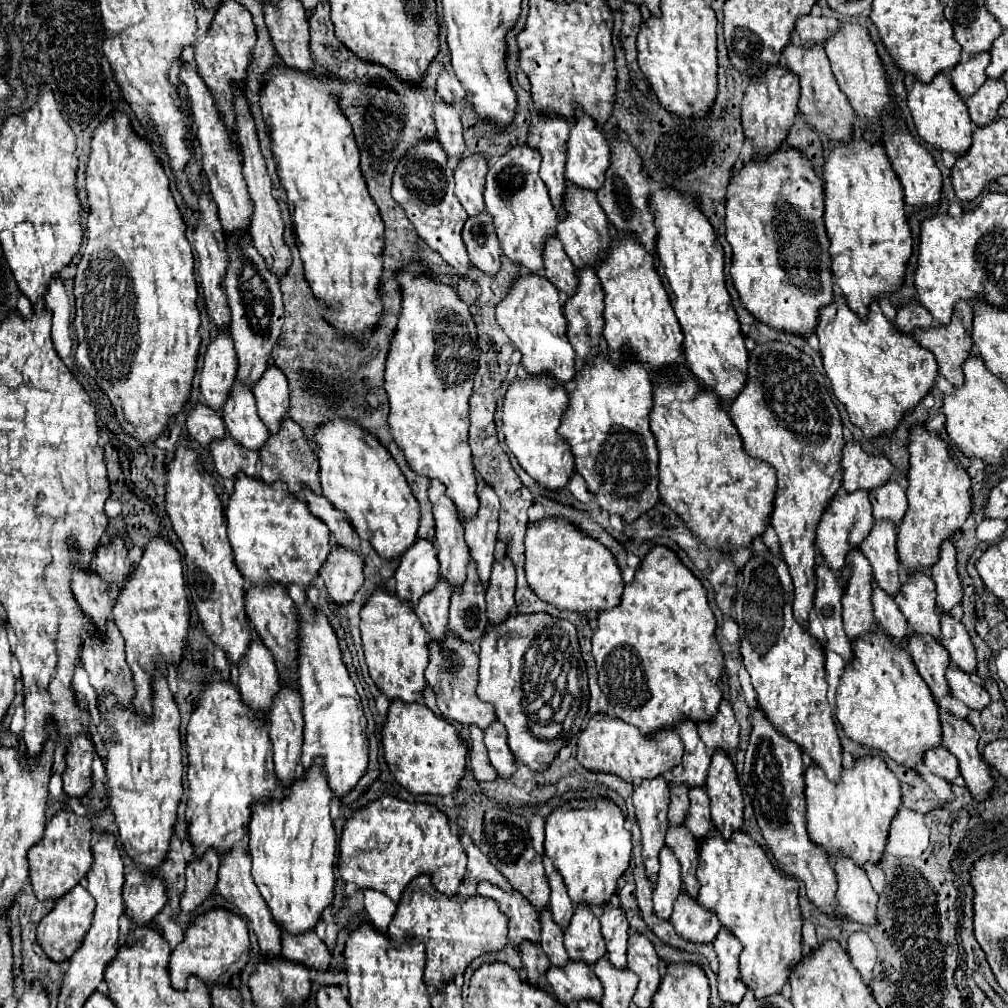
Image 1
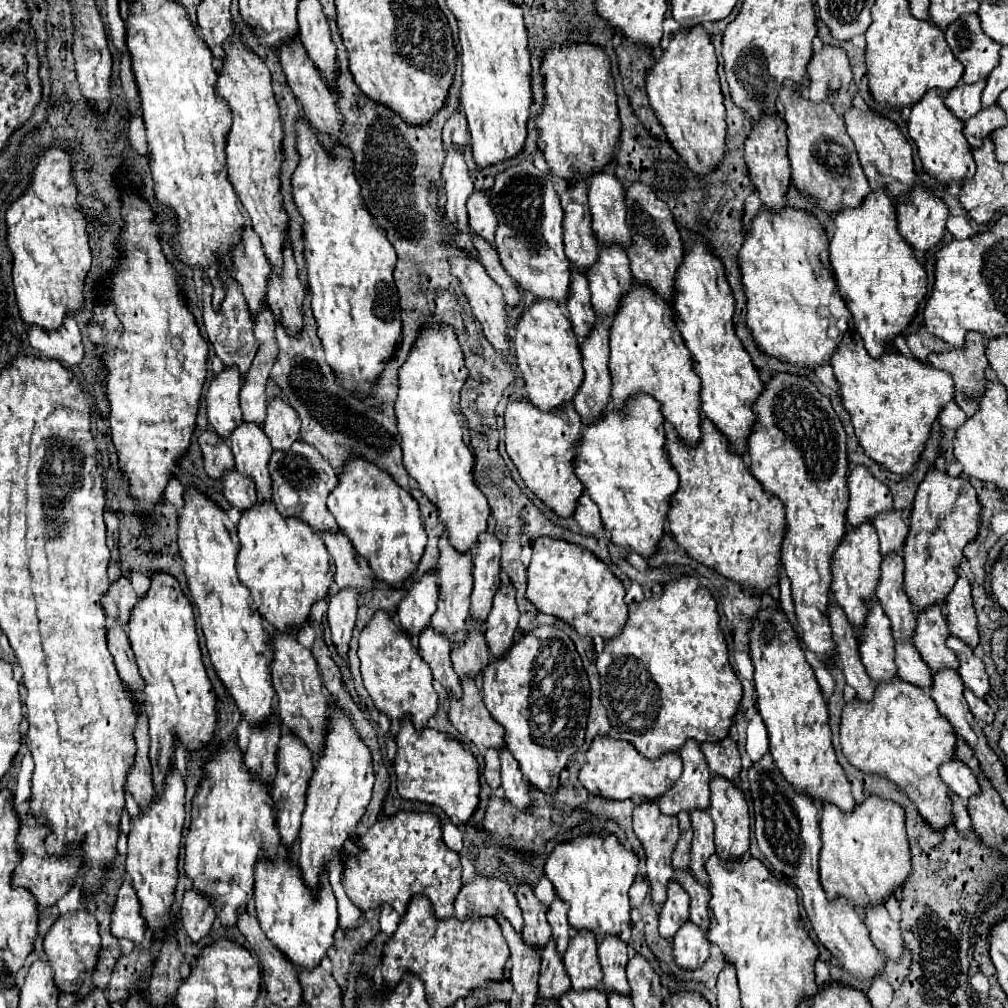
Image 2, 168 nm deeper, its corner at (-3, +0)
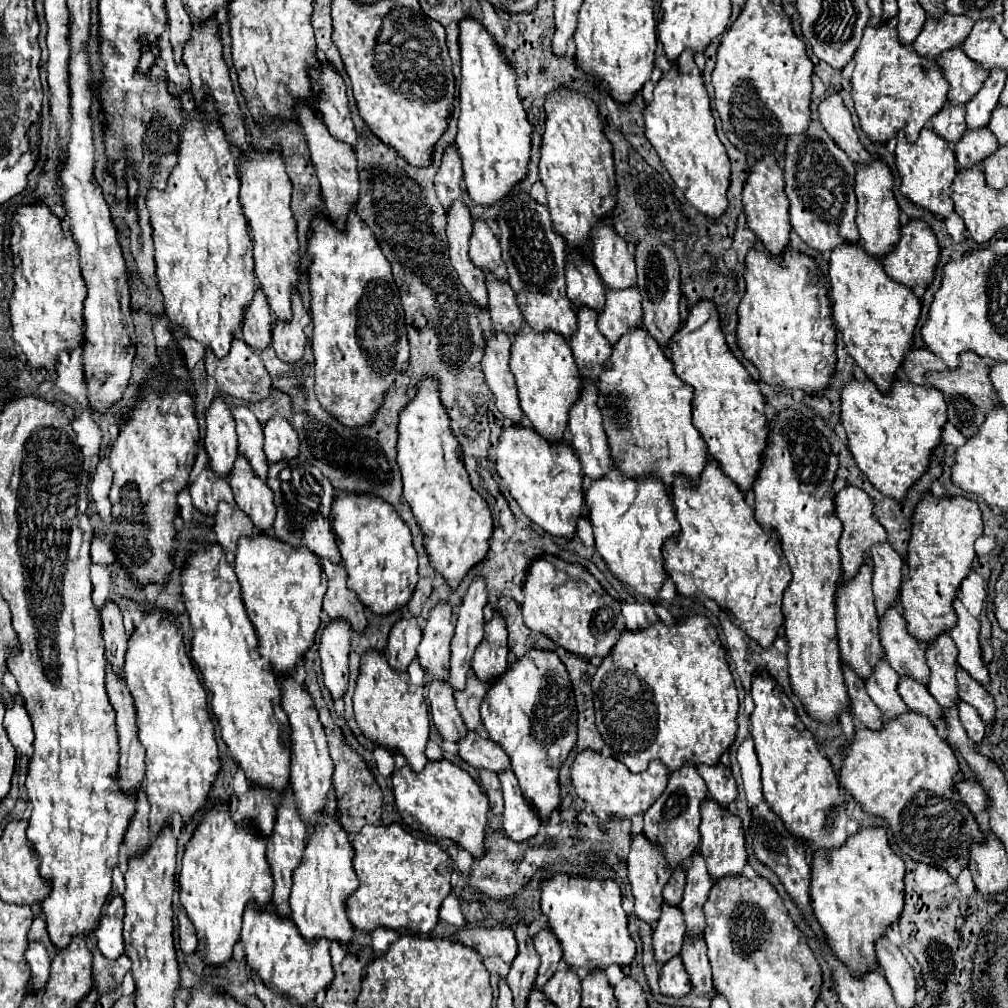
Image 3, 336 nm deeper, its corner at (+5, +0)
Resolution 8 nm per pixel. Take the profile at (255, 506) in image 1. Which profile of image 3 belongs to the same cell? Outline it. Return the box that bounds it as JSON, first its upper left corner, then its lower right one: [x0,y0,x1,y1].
[236,532,326,674]

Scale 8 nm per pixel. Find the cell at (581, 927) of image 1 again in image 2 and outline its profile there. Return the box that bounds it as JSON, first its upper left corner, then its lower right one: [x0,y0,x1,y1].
[564,932,602,990]

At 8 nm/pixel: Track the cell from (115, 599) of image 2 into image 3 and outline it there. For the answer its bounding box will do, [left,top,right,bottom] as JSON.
[102,600,126,672]

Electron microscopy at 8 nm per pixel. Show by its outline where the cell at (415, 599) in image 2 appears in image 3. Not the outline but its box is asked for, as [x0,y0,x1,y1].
[388,618,422,670]

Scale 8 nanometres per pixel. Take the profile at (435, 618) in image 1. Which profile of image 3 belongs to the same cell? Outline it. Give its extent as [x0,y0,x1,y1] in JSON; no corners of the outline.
[424,678,466,742]

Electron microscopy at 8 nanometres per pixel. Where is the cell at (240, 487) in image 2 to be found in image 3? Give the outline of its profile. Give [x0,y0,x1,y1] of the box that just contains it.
[214,502,254,552]

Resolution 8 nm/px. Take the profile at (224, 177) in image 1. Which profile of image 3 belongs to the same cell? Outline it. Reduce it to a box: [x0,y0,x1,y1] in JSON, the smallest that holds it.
[242,286,274,352]

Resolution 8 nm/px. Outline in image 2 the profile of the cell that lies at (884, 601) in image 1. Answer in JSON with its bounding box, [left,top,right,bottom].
[896,640,932,688]

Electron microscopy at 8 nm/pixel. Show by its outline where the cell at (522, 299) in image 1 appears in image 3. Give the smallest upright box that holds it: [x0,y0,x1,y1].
[510,330,582,440]

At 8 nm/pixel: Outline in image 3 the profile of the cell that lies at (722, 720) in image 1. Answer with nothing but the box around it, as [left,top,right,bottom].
[698,762,736,806]

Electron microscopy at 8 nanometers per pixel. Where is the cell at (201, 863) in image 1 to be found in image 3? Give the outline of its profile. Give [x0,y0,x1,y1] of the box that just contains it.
[178,908,198,954]

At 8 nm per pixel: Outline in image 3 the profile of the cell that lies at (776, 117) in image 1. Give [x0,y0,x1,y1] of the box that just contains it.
[742,154,790,258]

